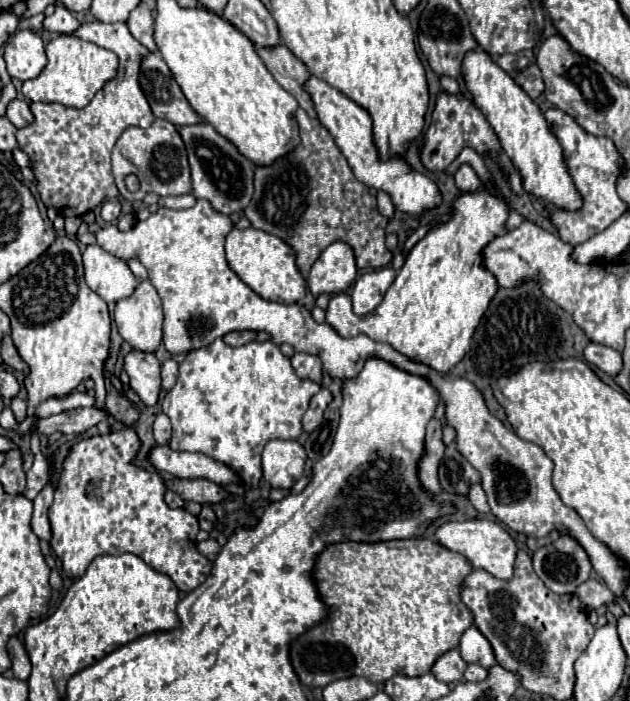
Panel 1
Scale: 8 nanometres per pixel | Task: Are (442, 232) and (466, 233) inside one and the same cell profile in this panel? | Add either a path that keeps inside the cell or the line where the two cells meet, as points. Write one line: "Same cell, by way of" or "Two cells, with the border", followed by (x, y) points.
Same cell, by way of (451, 238)

